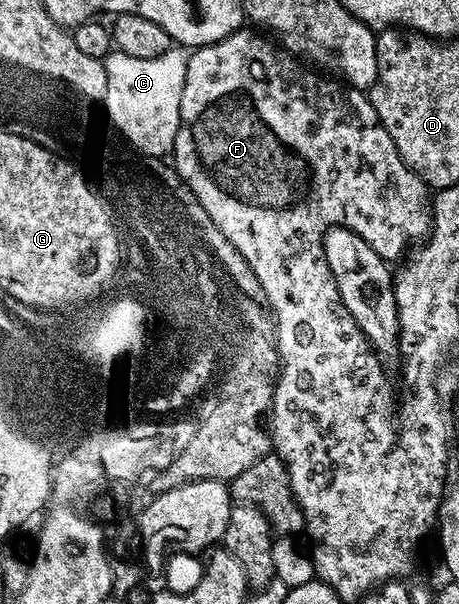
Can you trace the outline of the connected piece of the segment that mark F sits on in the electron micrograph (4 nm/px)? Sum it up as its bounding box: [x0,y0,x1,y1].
[170,30,432,403]

